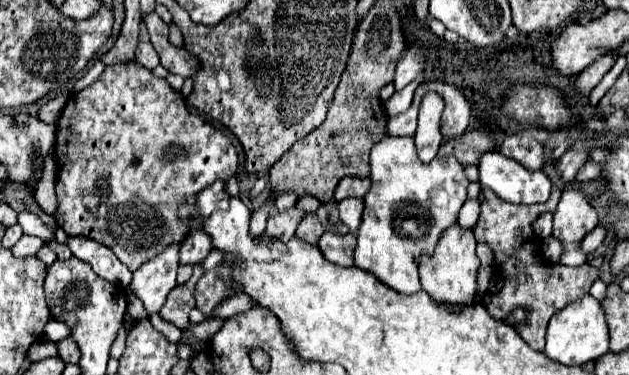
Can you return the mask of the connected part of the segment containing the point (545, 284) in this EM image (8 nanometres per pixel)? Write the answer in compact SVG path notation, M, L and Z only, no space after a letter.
M481 187L481 191L485 195L485 201L481 203L481 217L473 233L479 243L485 243L493 249L495 261L505 281L501 293L491 296L486 309L499 321L507 321L513 309L519 309L519 307L525 309L527 319L513 327L519 331L519 335L523 337L527 345L531 345L535 351L543 351L545 329L547 329L549 319L567 303L587 295L591 285L599 279L599 269L591 267L589 263L581 267L565 267L559 263L549 263L541 255L541 245L539 245L539 239L535 239L531 231L531 223L541 213L554 213L561 198L559 187L553 187L549 200L541 205L513 205L513 203L501 201L489 187Z

